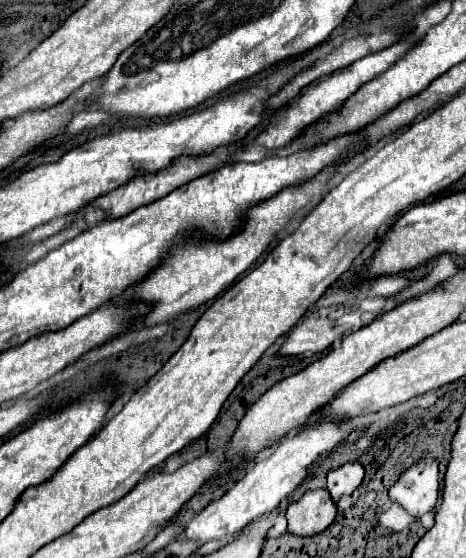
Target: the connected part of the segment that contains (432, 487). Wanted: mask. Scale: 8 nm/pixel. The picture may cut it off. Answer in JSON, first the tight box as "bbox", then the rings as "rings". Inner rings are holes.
{"bbox":[388,457,440,519],"rings":[[[426,457],[402,473],[388,495],[414,519],[422,519],[426,513],[436,515],[440,505],[438,479],[438,463]]]}

